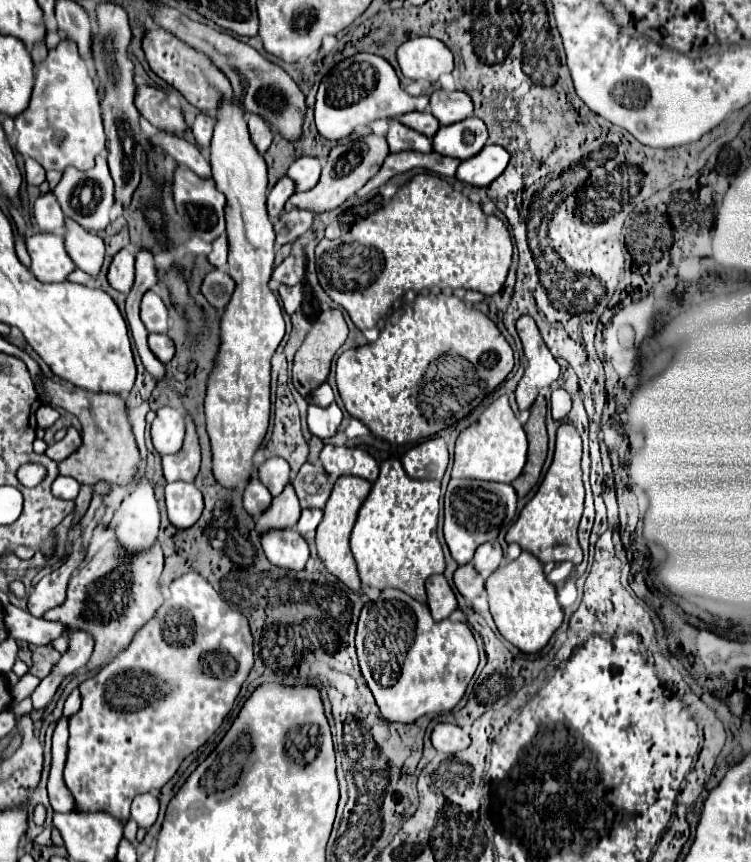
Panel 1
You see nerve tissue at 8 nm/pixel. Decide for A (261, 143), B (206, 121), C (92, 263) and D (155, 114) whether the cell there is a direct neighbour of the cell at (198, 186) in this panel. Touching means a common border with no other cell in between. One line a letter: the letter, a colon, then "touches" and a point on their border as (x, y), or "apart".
A: apart
B: apart
C: apart
D: apart

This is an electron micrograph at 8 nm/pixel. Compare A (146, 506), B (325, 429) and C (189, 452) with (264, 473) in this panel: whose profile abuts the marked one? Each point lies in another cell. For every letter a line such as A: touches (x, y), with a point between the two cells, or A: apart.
A: apart
B: apart
C: apart

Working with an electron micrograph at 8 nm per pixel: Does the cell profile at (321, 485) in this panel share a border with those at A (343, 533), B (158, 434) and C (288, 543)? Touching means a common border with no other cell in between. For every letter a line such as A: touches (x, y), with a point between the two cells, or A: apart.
A: touches (329, 495)
B: apart
C: apart

